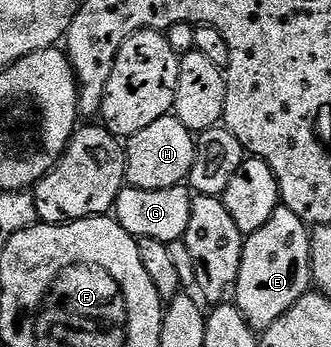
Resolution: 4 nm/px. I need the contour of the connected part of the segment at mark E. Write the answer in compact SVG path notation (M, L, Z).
M279 206L267 226L259 226L259 230L245 236L235 303L250 328L264 330L279 322L279 318L310 291L313 283L310 235L310 225L302 222L299 214L291 214L291 210Z

